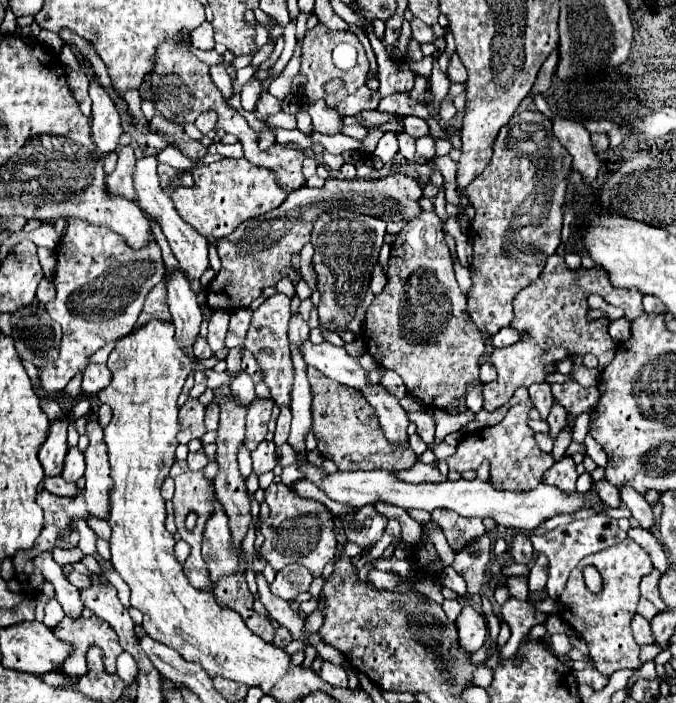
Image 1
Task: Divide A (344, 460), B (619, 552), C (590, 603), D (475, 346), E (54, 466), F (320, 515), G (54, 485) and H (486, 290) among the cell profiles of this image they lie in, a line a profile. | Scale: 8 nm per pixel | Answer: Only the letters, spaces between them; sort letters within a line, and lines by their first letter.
A
B C
D
E
F
G
H

